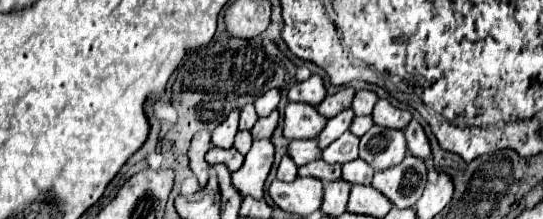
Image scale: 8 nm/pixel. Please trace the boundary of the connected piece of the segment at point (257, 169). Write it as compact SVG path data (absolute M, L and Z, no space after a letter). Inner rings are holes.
M269 139L253 141L241 169L231 175L231 183L241 193L241 197L247 197L247 195L253 199L263 197L263 185L271 171L271 163L273 163L271 141Z

